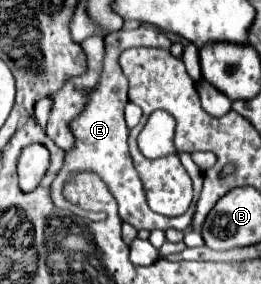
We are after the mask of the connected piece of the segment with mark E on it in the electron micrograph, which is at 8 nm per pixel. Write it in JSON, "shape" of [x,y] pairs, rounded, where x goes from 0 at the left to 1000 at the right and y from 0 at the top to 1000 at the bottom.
{"shape":[[[525,99],[525,106],[456,106],[456,113],[425,113],[402,134],[402,232],[395,232],[395,261],[387,261],[387,289],[372,303],[372,317],[349,331],[341,373],[326,380],[326,394],[287,415],[272,430],[272,458],[295,486],[287,521],[257,535],[249,549],[249,585],[226,606],[226,620],[203,641],[203,711],[218,732],[249,732],[287,746],[287,718],[257,711],[241,690],[241,655],[249,641],[272,627],[272,613],[287,599],[364,599],[364,613],[418,655],[433,697],[456,718],[456,761],[471,768],[471,782],[517,796],[525,810],[640,810],[640,803],[670,803],[670,810],[716,810],[732,789],[732,768],[747,754],[747,711],[762,697],[770,655],[778,655],[778,613],[770,599],[747,585],[747,570],[732,563],[732,542],[716,535],[686,535],[686,563],[709,585],[709,599],[724,606],[732,634],[739,634],[739,725],[724,725],[724,739],[701,761],[678,768],[632,768],[617,754],[594,754],[571,725],[563,725],[563,697],[556,697],[556,669],[548,669],[548,641],[510,585],[502,542],[494,542],[494,514],[487,514],[487,479],[494,458],[479,444],[479,415],[471,415],[471,380],[487,366],[487,275],[456,232],[456,190],[487,169],[517,169],[517,162],[563,162],[563,169],[648,169],[655,148],[625,113],[579,106],[571,99]]]}

